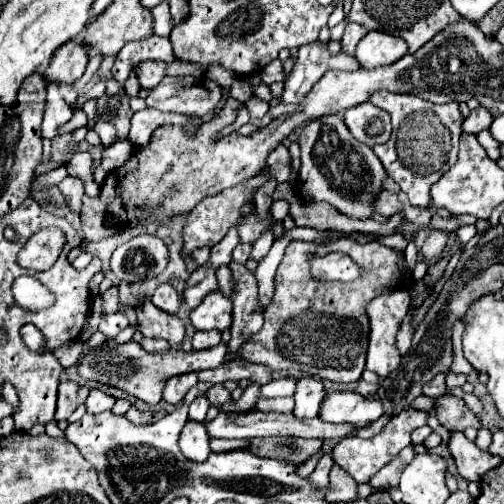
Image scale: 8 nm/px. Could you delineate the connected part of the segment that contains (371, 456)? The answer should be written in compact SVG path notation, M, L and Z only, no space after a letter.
M406 409L406 411L402 411L400 415L392 417L392 419L388 421L388 425L386 425L378 435L374 435L374 437L370 437L370 439L342 439L342 441L334 447L334 459L336 459L336 463L338 463L346 473L350 473L358 483L368 483L386 463L390 463L404 447L410 445L410 433L412 433L416 427L426 425L426 419L428 419L428 413Z

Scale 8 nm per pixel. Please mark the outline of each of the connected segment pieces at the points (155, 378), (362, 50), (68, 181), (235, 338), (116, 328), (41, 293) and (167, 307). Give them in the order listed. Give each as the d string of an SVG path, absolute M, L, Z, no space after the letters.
M106 341L100 347L94 349L84 349L80 363L78 363L78 375L84 379L92 379L98 383L106 383L112 387L118 387L122 391L126 391L128 395L134 395L136 399L148 403L148 405L156 405L162 399L162 391L166 381L172 375L184 375L184 373L198 373L204 369L214 369L218 365L224 363L226 357L226 345L220 343L208 351L182 351L182 349L168 349L164 353L148 353L142 349L140 343L136 341L128 341L122 345L116 345L114 341Z
M370 31L356 49L356 59L362 67L374 69L374 67L384 67L396 63L404 53L406 53L406 43L404 39L392 37L382 31Z
M68 175L68 177L64 177L62 181L60 181L60 191L62 191L62 195L64 195L64 199L66 199L66 205L72 209L72 211L80 211L80 207L82 207L82 197L84 197L84 183L78 179L78 177L72 177L72 175Z
M236 261L230 263L232 271L232 281L234 281L234 293L232 293L232 303L234 303L234 323L232 323L232 339L228 349L232 351L232 361L242 363L238 359L238 349L252 335L254 331L260 331L264 317L260 311L258 303L258 283L252 271L246 269L246 265L240 265Z
M104 315L100 321L98 331L102 331L108 339L114 339L122 329L126 329L130 325L126 315Z
M22 275L18 279L20 279L20 283L18 283L20 287L12 285L12 291L14 291L14 297L20 303L20 307L24 307L28 311L38 311L38 309L52 305L52 297L46 293L46 289L34 277Z
M164 283L164 285L160 285L160 287L156 289L156 293L152 295L152 303L154 303L158 309L170 313L170 315L176 315L178 309L180 309L180 295L176 293L176 289L174 289L172 285Z

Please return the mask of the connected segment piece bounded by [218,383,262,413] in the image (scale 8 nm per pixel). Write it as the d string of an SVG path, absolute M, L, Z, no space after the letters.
M252 383L250 387L244 389L242 397L238 401L228 401L224 405L220 405L220 411L232 411L232 413L248 413L256 407L258 399L260 399L260 383Z

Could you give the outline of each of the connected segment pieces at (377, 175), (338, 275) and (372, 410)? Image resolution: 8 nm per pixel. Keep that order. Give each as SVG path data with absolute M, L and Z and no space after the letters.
M324 115L310 121L298 137L302 151L302 169L298 175L298 193L304 201L326 201L340 213L354 219L372 219L376 195L384 189L386 171L374 151L356 141L340 115Z
M328 253L312 258L312 277L318 281L354 281L362 275L362 269L344 253Z
M334 391L322 403L320 419L330 423L352 423L362 429L384 415L380 399L366 399L356 391Z

